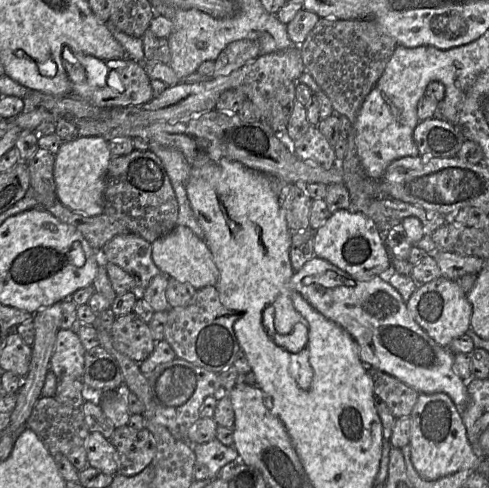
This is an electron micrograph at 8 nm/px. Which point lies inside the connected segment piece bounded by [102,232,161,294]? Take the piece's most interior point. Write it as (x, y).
(132, 253)

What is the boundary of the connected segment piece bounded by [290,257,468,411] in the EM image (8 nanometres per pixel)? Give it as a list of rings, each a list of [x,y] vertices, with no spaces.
[[[313,257],[297,272],[294,272],[290,287],[305,298],[313,308],[328,320],[346,330],[359,348],[359,357],[367,367],[383,371],[419,393],[446,393],[461,411],[468,401],[467,381],[462,380],[453,369],[453,353],[439,346],[415,322],[399,292],[380,275],[360,281],[328,261]]]

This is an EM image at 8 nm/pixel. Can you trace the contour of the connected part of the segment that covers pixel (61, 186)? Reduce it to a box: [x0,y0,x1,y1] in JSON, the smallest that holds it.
[54,136,112,216]

